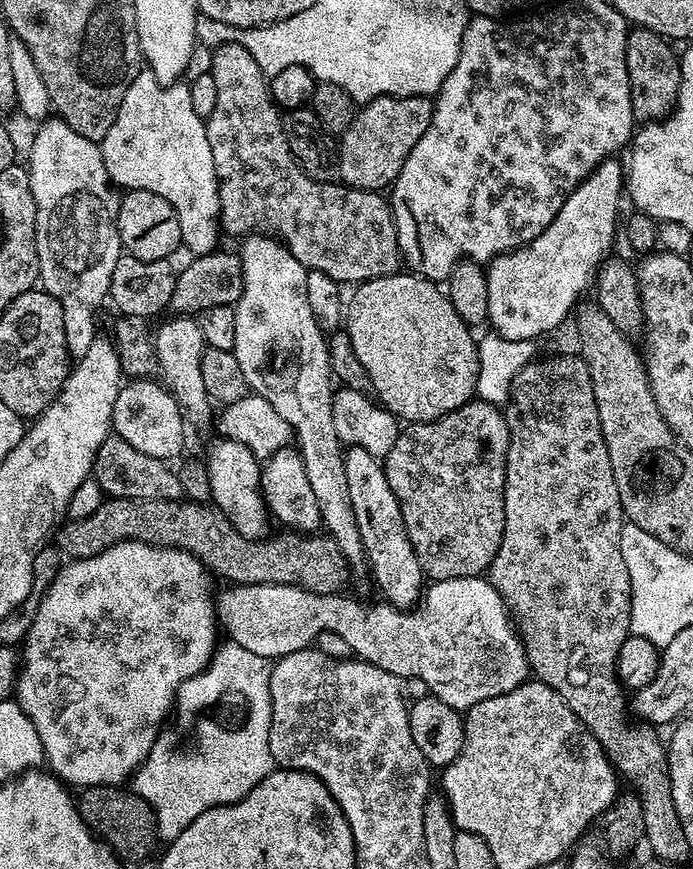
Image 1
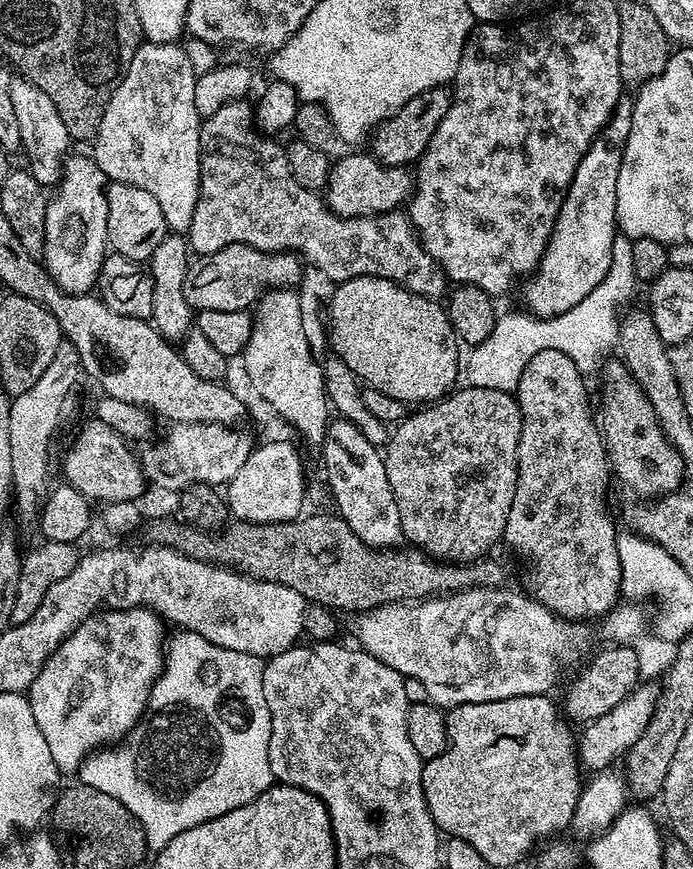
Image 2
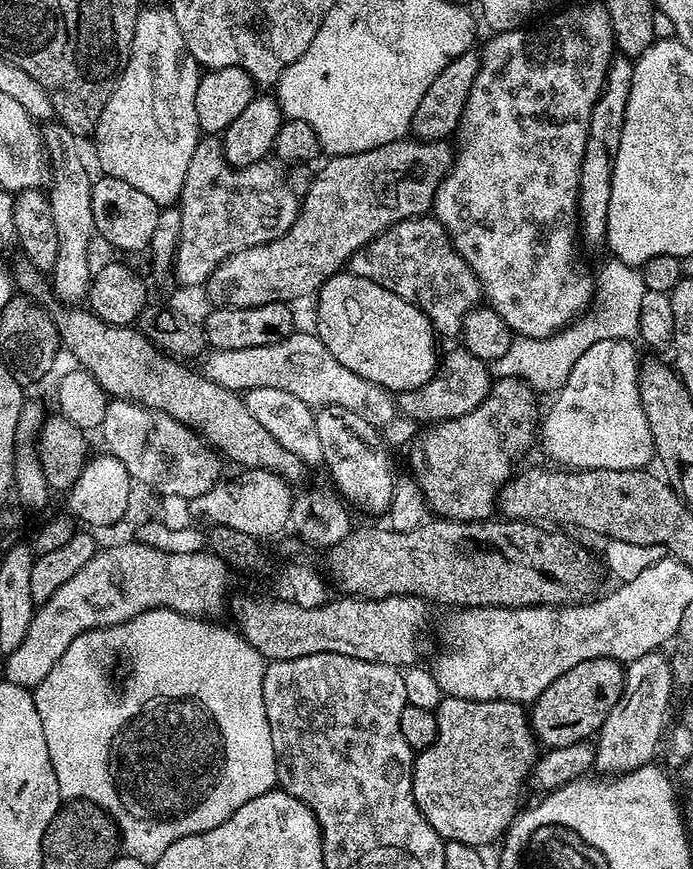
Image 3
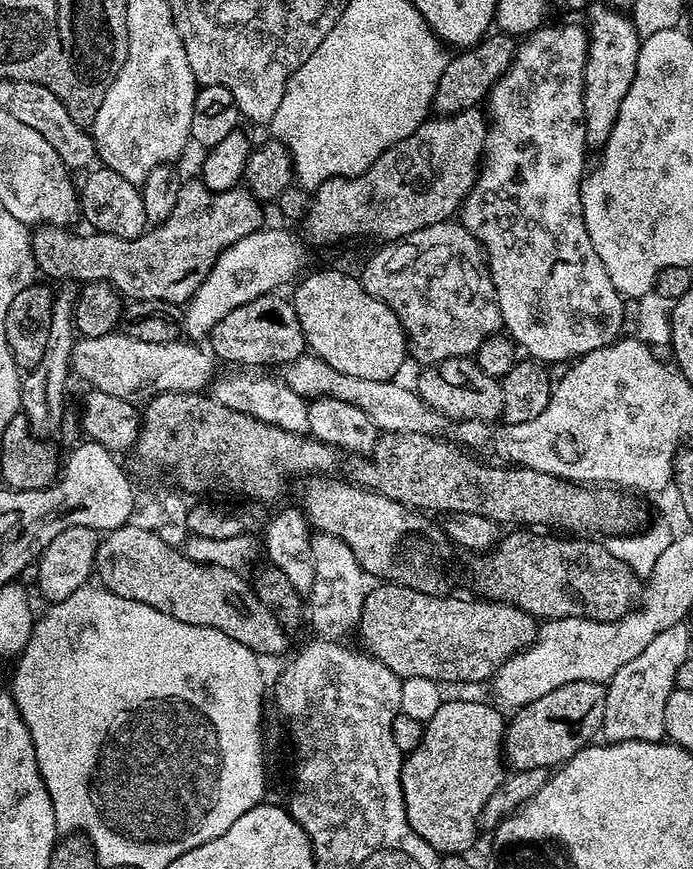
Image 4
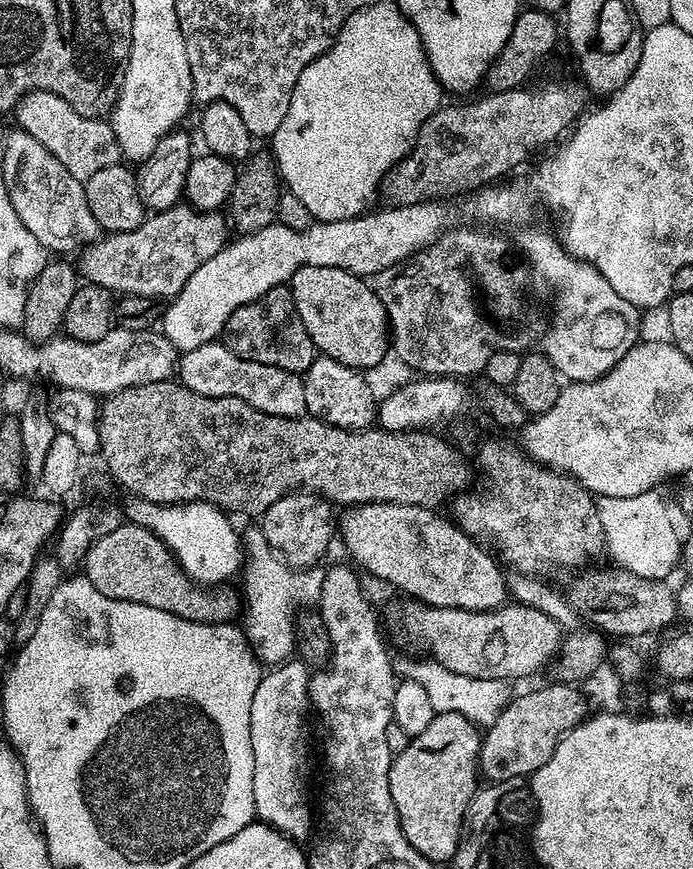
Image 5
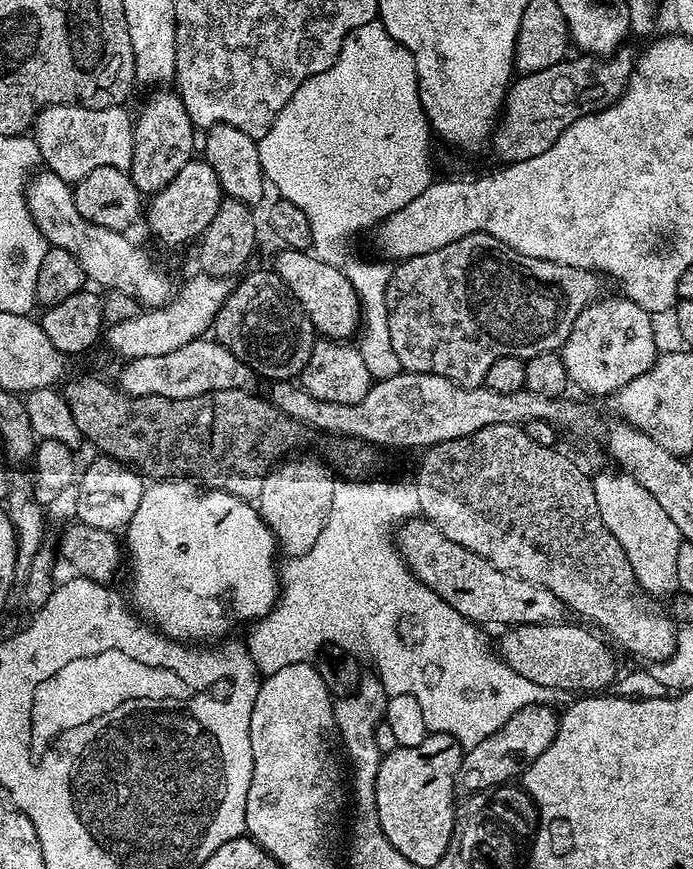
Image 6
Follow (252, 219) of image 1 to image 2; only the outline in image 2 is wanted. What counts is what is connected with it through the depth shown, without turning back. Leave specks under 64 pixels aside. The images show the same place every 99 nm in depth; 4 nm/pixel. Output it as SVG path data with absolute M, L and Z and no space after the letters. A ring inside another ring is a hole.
M244 98L234 99L200 126L200 197L194 210L194 222L190 222L186 233L191 251L197 257L209 256L231 244L245 244L263 252L291 252L305 265L318 267L335 282L377 276L395 280L406 290L429 296L434 301L439 301L449 291L444 271L424 249L407 211L377 212L370 216L337 216L331 212L319 191L304 189L294 180L285 145L275 144L271 135L258 131L253 105L248 102Z

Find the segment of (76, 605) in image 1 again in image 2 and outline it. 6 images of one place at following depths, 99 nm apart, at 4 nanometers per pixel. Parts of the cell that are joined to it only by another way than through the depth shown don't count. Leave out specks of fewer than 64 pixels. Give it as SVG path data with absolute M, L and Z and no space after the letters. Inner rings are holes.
M147 606L125 608L123 610L97 611L95 614L87 616L84 621L60 643L58 650L54 650L54 654L50 654L50 658L42 666L42 670L38 670L38 678L34 678L34 682L28 688L26 697L30 704L30 709L33 711L34 719L38 724L38 729L40 729L46 740L46 746L50 746L50 755L53 756L54 762L60 768L61 773L79 773L80 765L83 764L89 756L109 746L119 745L120 741L127 736L129 730L131 730L135 724L141 723L144 707L148 705L152 688L156 684L157 678L160 677L161 672L164 670L164 658L166 655L166 635L164 636L164 627L166 627L166 624L162 617Z

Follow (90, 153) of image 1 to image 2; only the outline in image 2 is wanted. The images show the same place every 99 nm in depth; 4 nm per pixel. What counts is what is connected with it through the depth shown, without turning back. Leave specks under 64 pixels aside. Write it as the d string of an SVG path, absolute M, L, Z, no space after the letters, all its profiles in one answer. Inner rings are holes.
M69 155L64 162L64 173L53 192L46 206L42 263L62 291L82 296L97 287L104 257L110 248L106 226L106 177L95 159ZM61 339L58 354L42 378L26 394L11 397L10 410L10 470L12 471L12 492L14 506L20 512L22 519L35 525L39 512L44 506L45 497L50 491L48 484L48 447L52 444L52 435L60 424L60 415L64 412L64 403L76 384L76 379L82 376L80 355L78 350L66 339Z

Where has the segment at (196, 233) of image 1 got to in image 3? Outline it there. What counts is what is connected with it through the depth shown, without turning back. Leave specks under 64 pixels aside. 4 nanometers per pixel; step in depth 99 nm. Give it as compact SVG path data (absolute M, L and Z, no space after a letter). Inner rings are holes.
M145 7L136 17L132 42L126 53L126 63L98 118L98 126L94 133L94 141L96 140L94 160L99 164L101 173L122 178L122 182L130 182L130 186L142 190L146 198L154 198L156 204L175 205L180 199L190 158L202 135L198 114L194 110L194 94L198 90L201 75L202 69L182 38L182 30L178 30L178 22L174 22L171 7Z

